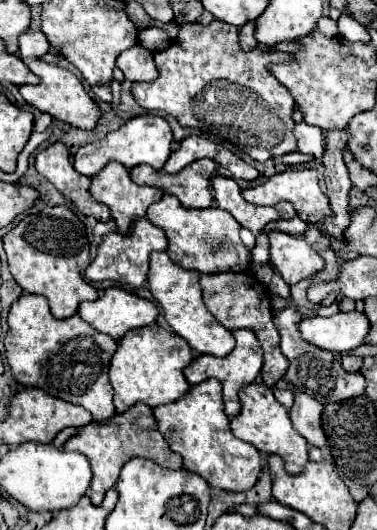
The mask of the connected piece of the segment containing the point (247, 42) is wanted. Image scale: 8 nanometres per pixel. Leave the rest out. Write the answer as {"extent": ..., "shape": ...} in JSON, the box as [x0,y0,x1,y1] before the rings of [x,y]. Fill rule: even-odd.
{"extent":[240,22,258,50],"shape":[[[248,22],[240,28],[240,46],[242,46],[242,50],[252,50],[252,48],[256,48],[258,46],[258,42],[256,42],[256,38],[254,38],[254,22]]]}

